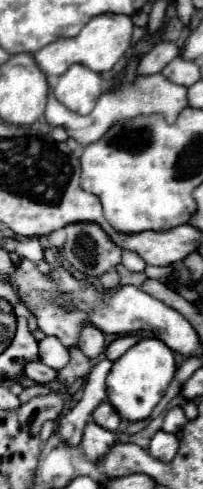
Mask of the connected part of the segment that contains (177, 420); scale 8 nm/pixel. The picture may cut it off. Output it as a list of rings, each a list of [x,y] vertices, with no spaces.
[[[174,407],[174,409],[170,409],[170,411],[166,413],[166,417],[164,417],[164,425],[162,425],[162,431],[178,433],[184,425],[186,425],[186,417],[184,417],[182,407]]]

